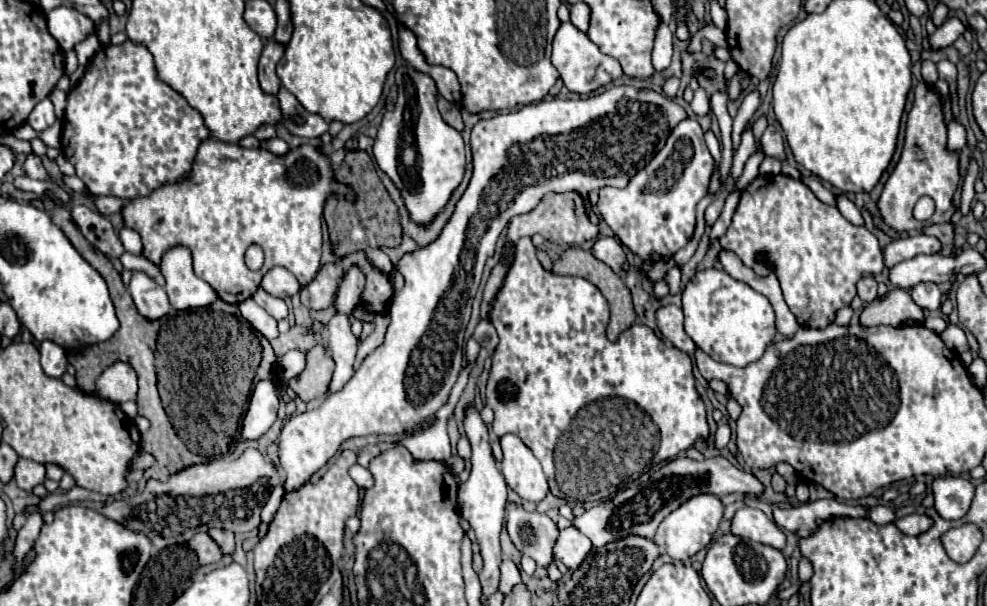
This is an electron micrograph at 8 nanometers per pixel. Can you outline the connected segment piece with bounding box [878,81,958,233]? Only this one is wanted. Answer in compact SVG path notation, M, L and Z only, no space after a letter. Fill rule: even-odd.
M924 81L916 87L916 99L908 113L906 121L906 139L904 149L900 155L900 161L896 163L892 175L888 177L882 195L878 199L878 209L882 215L882 221L894 229L896 233L902 231L914 231L924 229L928 223L918 221L912 215L912 207L915 206L918 197L928 195L936 203L936 213L932 215L930 223L942 223L952 217L956 207L952 205L952 195L958 187L958 153L950 153L946 149L946 125L942 121L942 107L936 91L926 85Z

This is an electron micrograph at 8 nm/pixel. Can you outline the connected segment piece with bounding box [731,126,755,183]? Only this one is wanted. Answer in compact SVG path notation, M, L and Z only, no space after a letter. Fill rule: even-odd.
M751 126L745 127L741 135L741 142L738 147L738 150L733 156L731 175L734 178L734 183L736 183L738 178L741 176L745 162L754 151L755 138L752 133L752 128Z

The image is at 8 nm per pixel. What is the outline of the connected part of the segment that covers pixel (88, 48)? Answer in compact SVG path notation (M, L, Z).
M92 35L92 37L88 37L88 41L84 41L84 43L76 45L78 63L80 63L80 65L88 65L88 61L92 59L92 55L94 55L98 49L100 49L100 43L98 43L96 35Z

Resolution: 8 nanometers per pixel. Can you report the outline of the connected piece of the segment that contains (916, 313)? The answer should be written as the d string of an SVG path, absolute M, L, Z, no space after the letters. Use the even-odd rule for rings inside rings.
M892 289L886 297L878 297L868 303L860 313L860 323L872 325L920 325L924 323L924 313L912 301L910 293L904 289Z

